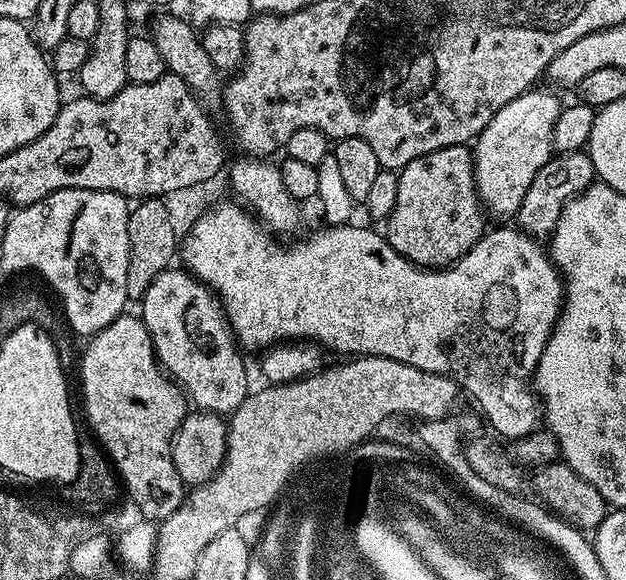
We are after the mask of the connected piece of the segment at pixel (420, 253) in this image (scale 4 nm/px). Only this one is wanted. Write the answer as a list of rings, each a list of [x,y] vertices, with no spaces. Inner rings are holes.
[[[467,145],[438,148],[438,152],[426,152],[418,160],[410,160],[398,172],[398,197],[394,200],[394,212],[386,220],[388,242],[406,260],[425,268],[443,268],[457,262],[486,232],[486,211],[480,205],[476,181],[472,171],[472,151]]]

